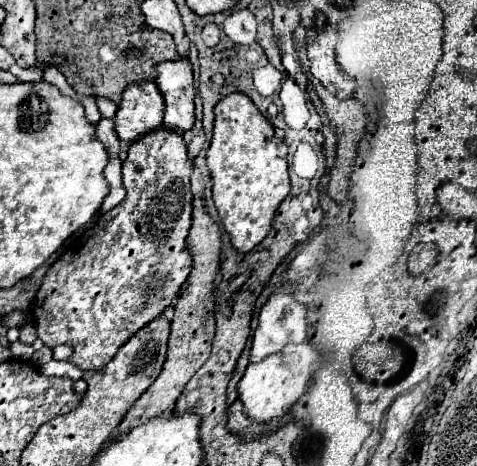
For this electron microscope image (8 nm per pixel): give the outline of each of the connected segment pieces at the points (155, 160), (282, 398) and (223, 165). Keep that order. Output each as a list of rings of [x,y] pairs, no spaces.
[[[160,128],[142,136],[140,142],[128,148],[128,158],[122,164],[122,182],[126,188],[124,202],[102,214],[88,230],[88,236],[82,236],[76,248],[68,248],[50,266],[32,302],[30,316],[38,330],[38,338],[46,346],[70,344],[74,350],[70,356],[72,364],[82,370],[102,370],[122,344],[174,302],[192,268],[192,254],[186,248],[192,218],[190,174],[192,162],[188,162],[188,150],[178,132],[164,132]]]
[[[310,342],[296,346],[290,344],[288,348],[284,348],[284,352],[268,356],[268,360],[262,360],[260,364],[248,364],[242,380],[238,382],[238,400],[242,402],[244,414],[258,424],[266,424],[284,416],[306,392],[306,386],[318,366],[320,354],[310,346]]]
[[[240,92],[228,94],[222,98],[214,108],[216,120],[214,120],[214,136],[206,154],[206,162],[212,176],[212,196],[218,210],[218,216],[224,224],[224,230],[230,234],[230,242],[238,252],[250,252],[254,246],[258,246],[270,226],[272,218],[276,214],[278,204],[288,196],[290,192],[290,178],[288,178],[288,146],[284,140],[276,138],[274,126],[268,118],[260,114],[260,110],[254,106],[254,102]]]

